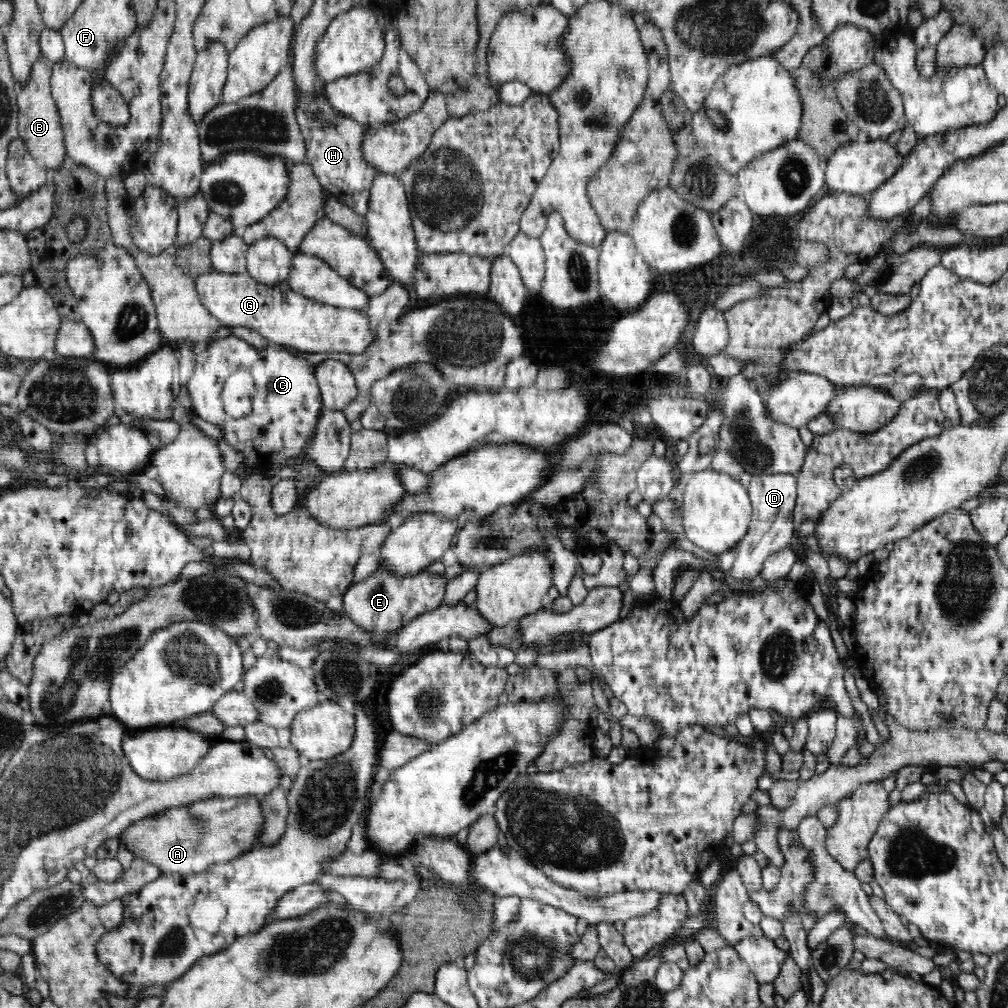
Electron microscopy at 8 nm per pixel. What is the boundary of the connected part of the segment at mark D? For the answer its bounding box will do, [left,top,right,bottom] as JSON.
[715,474,797,580]

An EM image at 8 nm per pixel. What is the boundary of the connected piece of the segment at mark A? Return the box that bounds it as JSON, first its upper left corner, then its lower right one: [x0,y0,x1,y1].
[118,795,265,875]

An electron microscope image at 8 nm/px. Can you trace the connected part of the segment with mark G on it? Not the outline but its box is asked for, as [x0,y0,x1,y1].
[195,270,376,354]

